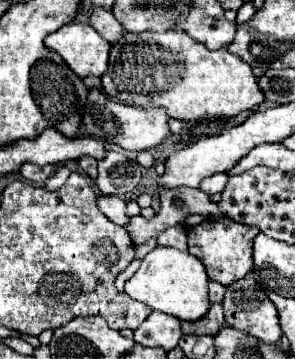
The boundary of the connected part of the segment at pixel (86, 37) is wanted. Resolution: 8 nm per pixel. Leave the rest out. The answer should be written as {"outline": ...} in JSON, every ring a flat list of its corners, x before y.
{"outline":[[70,22,46,36,44,44,58,52,78,78,102,76,108,70,110,44,86,22]]}

